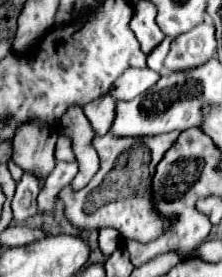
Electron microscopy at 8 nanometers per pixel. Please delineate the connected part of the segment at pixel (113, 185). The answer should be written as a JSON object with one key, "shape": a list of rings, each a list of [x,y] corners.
{"shape":[[[180,131],[162,133],[156,137],[114,137],[106,133],[98,139],[100,169],[94,179],[80,191],[66,187],[60,199],[66,205],[66,217],[74,227],[82,229],[104,229],[114,227],[122,237],[148,243],[158,239],[168,229],[168,217],[154,209],[152,197],[152,177],[156,165],[162,161],[164,153],[174,145]]]}

